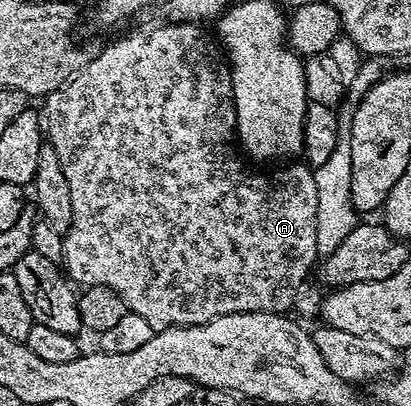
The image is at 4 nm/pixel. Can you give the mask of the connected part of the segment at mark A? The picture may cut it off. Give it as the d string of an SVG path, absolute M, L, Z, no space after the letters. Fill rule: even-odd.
M197 22L168 23L157 24L154 28L141 28L138 32L107 45L62 88L57 88L44 97L43 124L47 129L47 143L55 150L55 154L59 154L63 174L67 174L67 186L71 186L73 221L69 231L63 236L64 267L89 268L89 284L106 284L109 288L114 288L126 301L131 302L132 311L147 318L147 322L151 322L155 330L182 324L206 324L216 316L236 312L288 313L301 283L308 278L313 263L315 268L319 260L316 222L319 205L314 169L301 162L289 162L284 166L274 167L277 168L274 172L252 172L245 168L246 161L239 155L237 145L233 74L214 33L210 29L209 33L205 29L208 27Z

